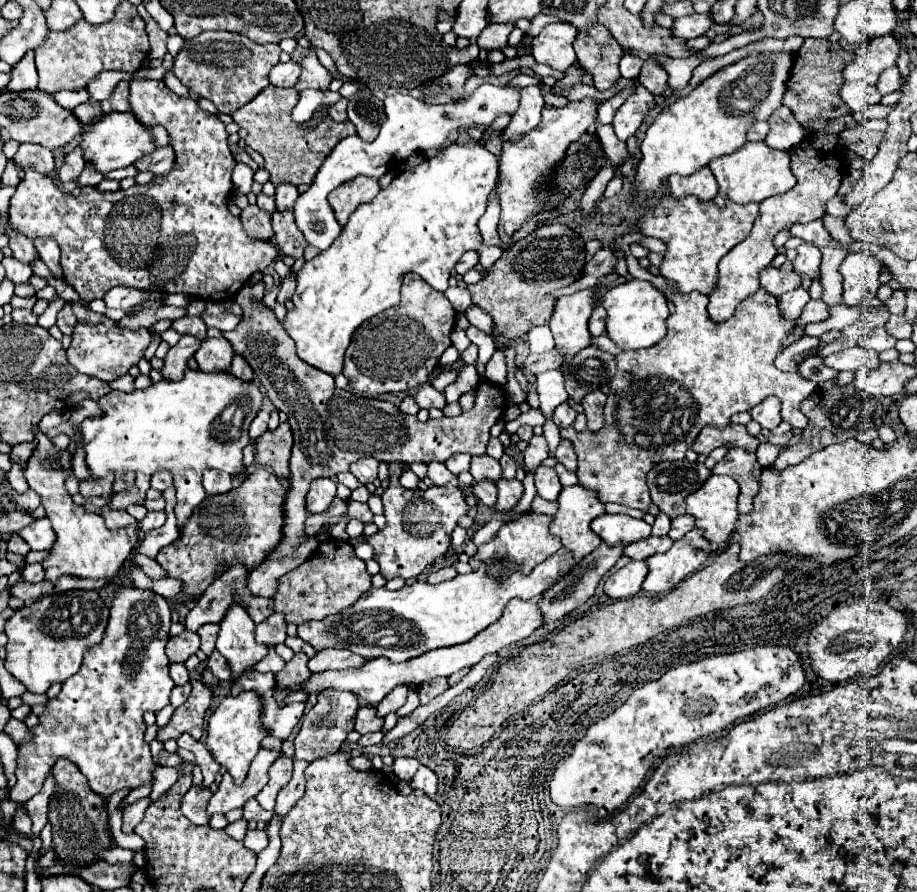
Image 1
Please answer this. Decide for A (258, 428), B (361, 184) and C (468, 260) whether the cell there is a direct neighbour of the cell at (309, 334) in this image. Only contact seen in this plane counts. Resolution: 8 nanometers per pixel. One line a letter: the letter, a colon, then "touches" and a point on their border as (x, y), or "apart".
A: apart
B: touches (359, 205)
C: touches (466, 252)

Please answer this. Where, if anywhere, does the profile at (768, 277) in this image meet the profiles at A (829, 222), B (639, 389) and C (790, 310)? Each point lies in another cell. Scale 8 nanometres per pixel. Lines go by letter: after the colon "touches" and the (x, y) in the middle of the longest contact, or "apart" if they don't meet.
A: apart
B: touches (768, 291)
C: touches (788, 291)

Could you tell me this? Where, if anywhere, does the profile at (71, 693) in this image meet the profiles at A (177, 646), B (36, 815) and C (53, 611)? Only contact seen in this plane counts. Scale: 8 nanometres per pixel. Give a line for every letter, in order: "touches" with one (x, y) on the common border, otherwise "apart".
A: touches (166, 651)
B: touches (39, 789)
C: touches (91, 646)

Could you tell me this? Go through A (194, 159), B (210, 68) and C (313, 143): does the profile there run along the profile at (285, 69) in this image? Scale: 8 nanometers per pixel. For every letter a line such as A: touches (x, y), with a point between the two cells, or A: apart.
A: apart
B: touches (269, 72)
C: touches (282, 86)

